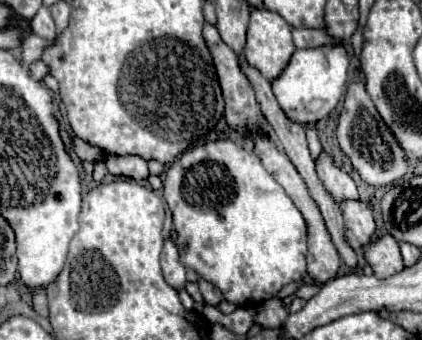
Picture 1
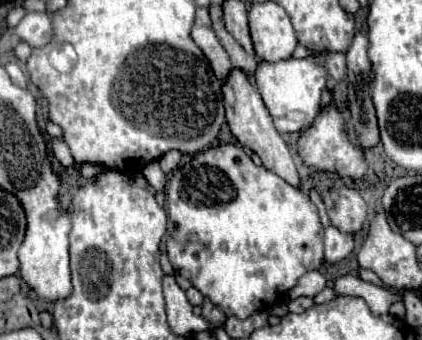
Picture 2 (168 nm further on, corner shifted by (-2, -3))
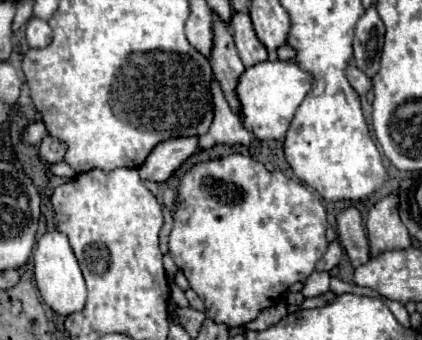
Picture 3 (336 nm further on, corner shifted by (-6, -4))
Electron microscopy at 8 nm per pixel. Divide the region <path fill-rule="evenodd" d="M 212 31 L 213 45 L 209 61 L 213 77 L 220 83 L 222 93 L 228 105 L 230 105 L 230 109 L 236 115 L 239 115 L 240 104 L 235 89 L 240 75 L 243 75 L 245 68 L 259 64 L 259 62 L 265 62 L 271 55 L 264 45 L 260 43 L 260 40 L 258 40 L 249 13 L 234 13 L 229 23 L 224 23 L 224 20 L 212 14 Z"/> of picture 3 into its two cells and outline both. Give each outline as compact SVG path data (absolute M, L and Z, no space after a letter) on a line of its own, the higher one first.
M234 13L229 25L233 30L234 43L245 68L265 62L271 57L257 38L249 13Z
M212 14L212 31L213 45L209 61L213 77L220 83L230 109L239 115L240 104L235 89L240 75L243 75L244 63L236 49L231 25Z

